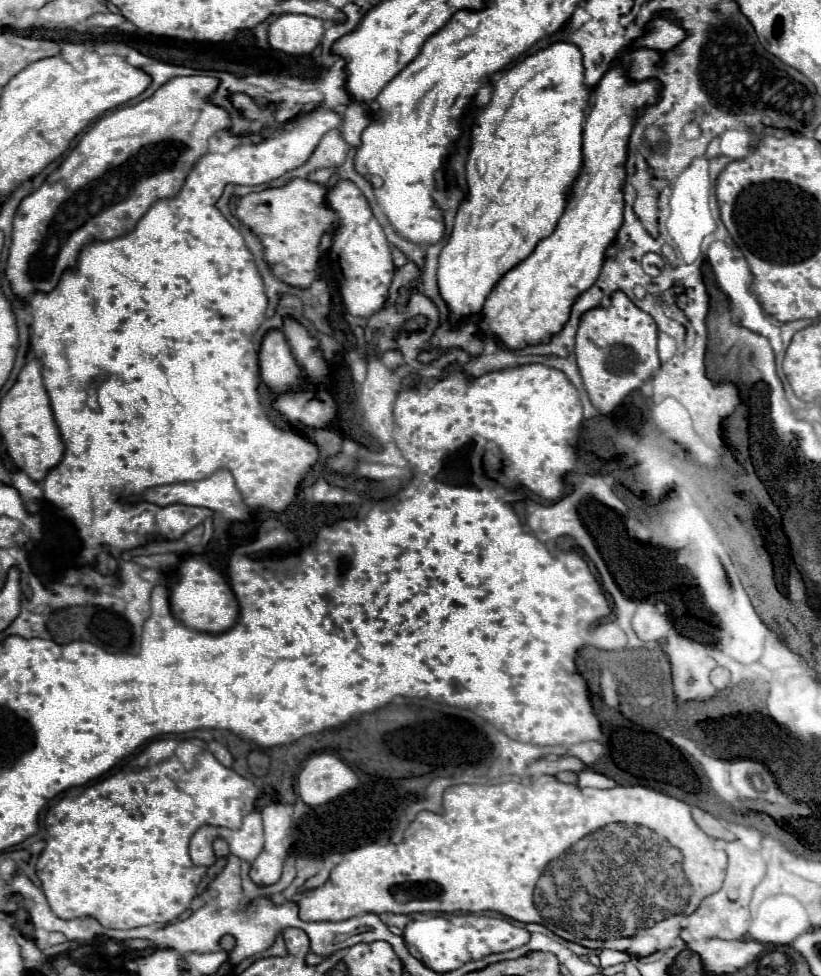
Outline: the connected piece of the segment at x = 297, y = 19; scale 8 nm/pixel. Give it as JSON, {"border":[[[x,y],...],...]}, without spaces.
{"border":[[[285,13],[269,25],[269,45],[291,55],[310,54],[325,33],[325,21]]]}

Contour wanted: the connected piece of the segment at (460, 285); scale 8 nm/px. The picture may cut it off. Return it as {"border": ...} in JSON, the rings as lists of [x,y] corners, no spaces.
{"border":[[[557,41],[553,45],[549,45],[547,49],[541,49],[533,55],[527,56],[521,63],[517,63],[515,67],[503,71],[501,79],[493,85],[493,97],[489,101],[489,105],[485,109],[481,109],[475,117],[475,125],[473,125],[473,133],[471,133],[471,151],[469,151],[469,159],[467,159],[467,185],[469,185],[469,193],[463,199],[457,217],[455,217],[455,227],[453,233],[447,241],[447,245],[443,247],[441,255],[439,255],[439,291],[441,297],[447,301],[449,309],[451,309],[451,321],[457,321],[463,315],[475,315],[483,309],[485,297],[493,291],[493,285],[497,285],[497,281],[517,263],[521,263],[525,257],[529,257],[529,253],[535,249],[535,245],[543,239],[549,237],[561,217],[561,213],[565,211],[567,205],[567,197],[571,195],[571,185],[577,181],[581,167],[583,167],[583,121],[587,115],[587,107],[591,105],[591,95],[593,91],[585,85],[585,69],[583,69],[583,55],[579,51],[579,47],[575,43],[569,41]]]}

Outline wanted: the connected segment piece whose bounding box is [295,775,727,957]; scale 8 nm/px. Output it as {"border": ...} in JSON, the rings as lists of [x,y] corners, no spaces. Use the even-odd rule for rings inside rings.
{"border":[[[543,775],[539,779],[535,779],[531,785],[523,785],[523,783],[515,783],[515,781],[509,781],[509,783],[501,783],[501,785],[455,785],[455,787],[449,787],[443,795],[443,813],[441,815],[435,815],[435,813],[429,813],[429,811],[423,811],[417,815],[417,819],[409,825],[409,829],[405,831],[405,841],[399,843],[399,845],[381,845],[381,843],[373,843],[373,845],[363,845],[361,849],[353,849],[349,853],[343,853],[343,859],[341,863],[331,871],[329,879],[325,885],[313,889],[309,895],[305,897],[299,897],[295,899],[295,903],[299,905],[299,917],[303,921],[343,921],[343,919],[349,919],[349,917],[357,917],[361,913],[427,913],[427,911],[433,911],[433,913],[455,913],[455,911],[467,911],[467,913],[481,913],[481,911],[497,911],[497,913],[503,913],[515,921],[521,921],[521,923],[543,923],[543,917],[537,913],[535,905],[533,905],[533,889],[535,889],[535,883],[541,875],[541,871],[547,867],[549,861],[553,861],[555,857],[563,855],[575,841],[583,839],[585,835],[609,825],[609,823],[629,823],[629,825],[641,825],[641,827],[649,827],[651,831],[655,831],[657,835],[665,837],[673,847],[677,847],[681,853],[683,853],[683,871],[685,871],[685,877],[689,879],[691,887],[693,887],[693,895],[691,895],[691,901],[689,901],[689,907],[685,913],[681,915],[671,915],[659,923],[655,923],[653,927],[649,929],[641,929],[637,931],[633,937],[621,937],[621,939],[613,939],[613,941],[607,941],[605,947],[609,949],[615,949],[615,951],[623,951],[623,953],[629,953],[633,957],[647,957],[659,949],[669,949],[675,945],[675,941],[679,939],[679,919],[683,919],[687,913],[693,911],[693,907],[697,905],[697,901],[701,897],[707,897],[715,891],[721,889],[721,883],[725,879],[725,867],[727,867],[727,855],[725,851],[719,851],[715,847],[715,839],[711,839],[709,835],[705,835],[697,823],[693,821],[691,817],[691,807],[675,797],[669,797],[669,795],[663,795],[655,789],[649,789],[649,787],[641,787],[641,785],[635,785],[635,787],[625,787],[625,785],[615,785],[611,789],[579,789],[577,785],[567,785],[567,783],[561,783],[557,781],[555,777],[551,775]]]}

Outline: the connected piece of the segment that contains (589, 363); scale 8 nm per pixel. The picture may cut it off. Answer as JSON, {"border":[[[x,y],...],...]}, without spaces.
{"border":[[[615,291],[609,307],[595,307],[581,315],[575,337],[575,357],[591,403],[603,415],[609,415],[661,367],[657,355],[657,325],[653,317],[641,311],[625,293]]]}

